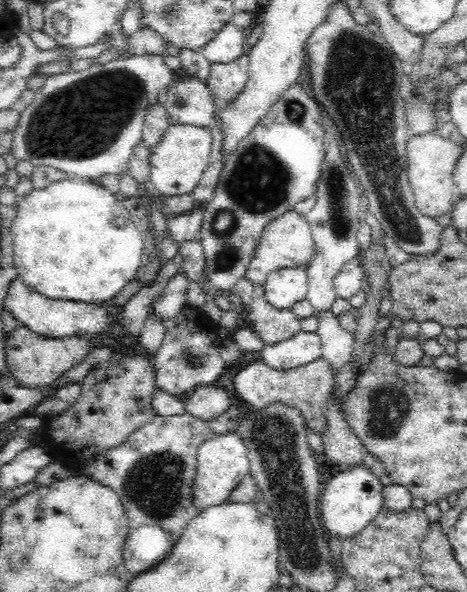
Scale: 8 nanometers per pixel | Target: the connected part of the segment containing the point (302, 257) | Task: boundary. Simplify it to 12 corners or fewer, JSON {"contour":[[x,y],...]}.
{"contour":[[294,209],[264,229],[245,277],[254,284],[316,257],[305,216]]}

